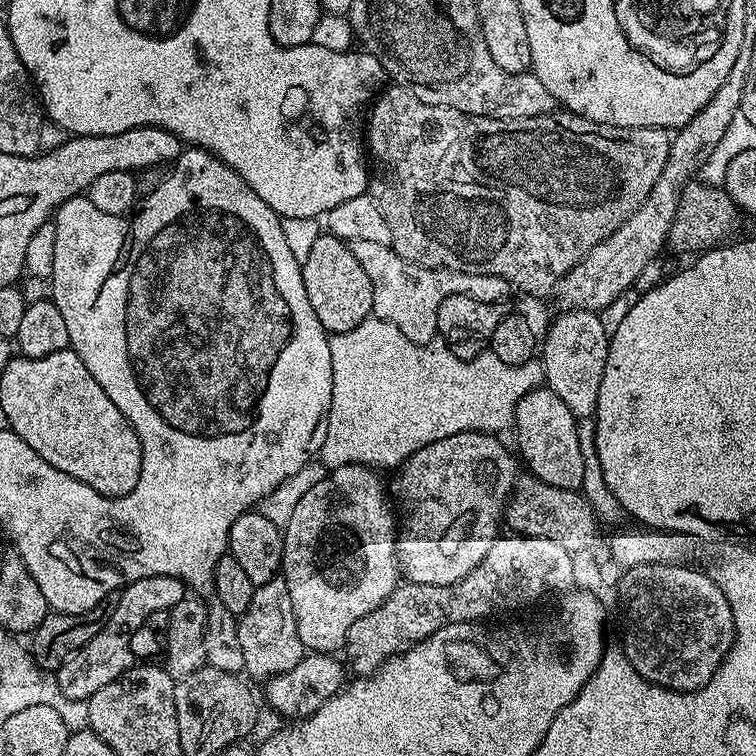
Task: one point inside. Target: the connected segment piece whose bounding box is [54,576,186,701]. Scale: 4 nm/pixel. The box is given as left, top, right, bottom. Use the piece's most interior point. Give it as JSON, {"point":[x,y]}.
{"point":[107,655]}

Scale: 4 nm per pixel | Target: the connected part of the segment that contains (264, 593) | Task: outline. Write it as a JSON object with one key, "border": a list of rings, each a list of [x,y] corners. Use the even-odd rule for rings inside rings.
{"border":[[[283,578],[257,587],[254,598],[250,598],[250,606],[246,606],[238,618],[238,642],[242,646],[243,671],[253,681],[267,682],[278,674],[286,674],[286,670],[294,670],[294,666],[304,659],[306,650],[302,638],[298,638],[294,602],[290,602],[290,590],[286,590]]]}

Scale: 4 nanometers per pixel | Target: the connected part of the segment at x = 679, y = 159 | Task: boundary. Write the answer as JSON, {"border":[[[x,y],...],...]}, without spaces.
{"border":[[[746,42],[742,46],[742,50],[738,54],[738,58],[734,62],[734,66],[730,70],[730,74],[726,78],[726,82],[722,82],[722,86],[718,86],[718,94],[714,94],[714,98],[710,98],[710,102],[706,104],[694,116],[690,118],[690,122],[686,122],[683,128],[679,129],[672,136],[672,145],[670,146],[670,154],[668,155],[668,164],[662,170],[662,174],[658,178],[658,182],[654,184],[652,195],[648,197],[648,201],[639,208],[630,218],[626,218],[626,222],[622,222],[622,226],[618,230],[614,230],[614,234],[610,234],[598,246],[594,246],[594,250],[590,250],[584,259],[569,270],[564,275],[558,285],[558,293],[560,292],[560,308],[564,310],[575,310],[577,312],[594,312],[601,313],[604,308],[610,306],[612,302],[624,291],[631,289],[636,283],[635,280],[643,274],[648,268],[648,263],[659,254],[665,251],[668,231],[676,217],[676,211],[680,209],[680,195],[684,193],[688,187],[692,176],[701,167],[706,164],[706,157],[715,144],[722,142],[722,134],[726,134],[726,126],[730,126],[730,122],[740,112],[740,103],[744,97],[744,84],[748,80],[748,71],[750,70],[750,54],[754,51],[753,45]]]}

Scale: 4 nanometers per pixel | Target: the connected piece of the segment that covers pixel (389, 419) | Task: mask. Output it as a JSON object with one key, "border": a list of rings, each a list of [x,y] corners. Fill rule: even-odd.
{"border":[[[374,315],[354,326],[354,330],[329,335],[328,341],[332,363],[332,405],[318,453],[328,470],[347,464],[367,464],[377,470],[396,470],[410,454],[422,450],[422,446],[430,446],[430,442],[450,438],[450,434],[500,434],[503,428],[513,427],[516,407],[525,394],[545,383],[543,359],[533,358],[519,366],[510,366],[502,362],[498,354],[485,350],[472,360],[461,360],[451,347],[436,348],[410,342],[398,326]]]}

